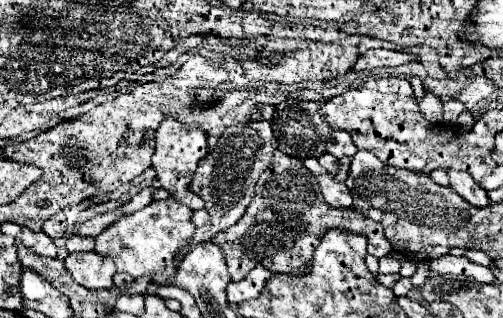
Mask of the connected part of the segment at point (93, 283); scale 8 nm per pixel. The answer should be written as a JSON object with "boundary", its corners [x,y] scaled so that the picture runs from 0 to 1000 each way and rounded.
{"boundary":[[[155,792],[139,799],[127,830],[143,874],[175,912],[219,912],[227,899],[223,874],[231,862],[231,836],[211,805],[191,792]]]}

